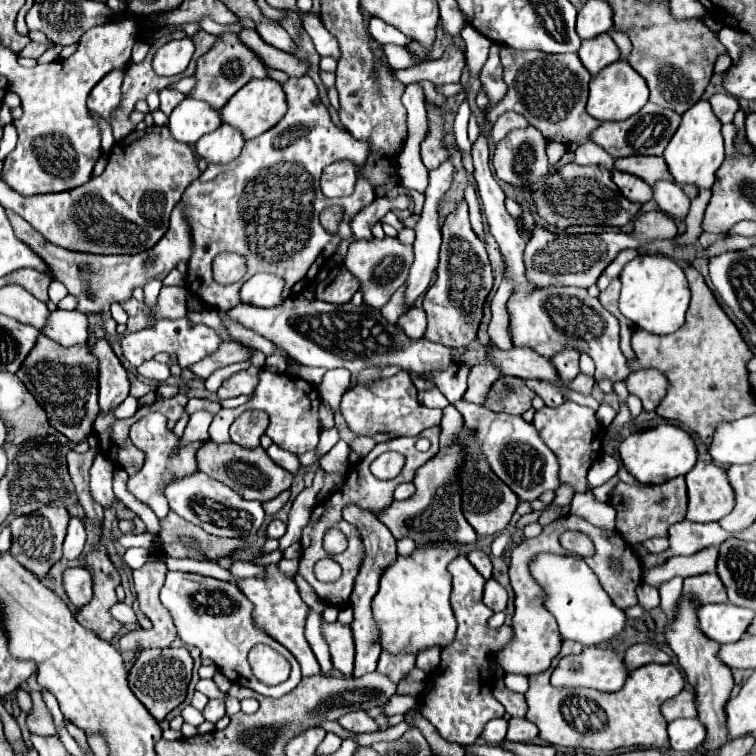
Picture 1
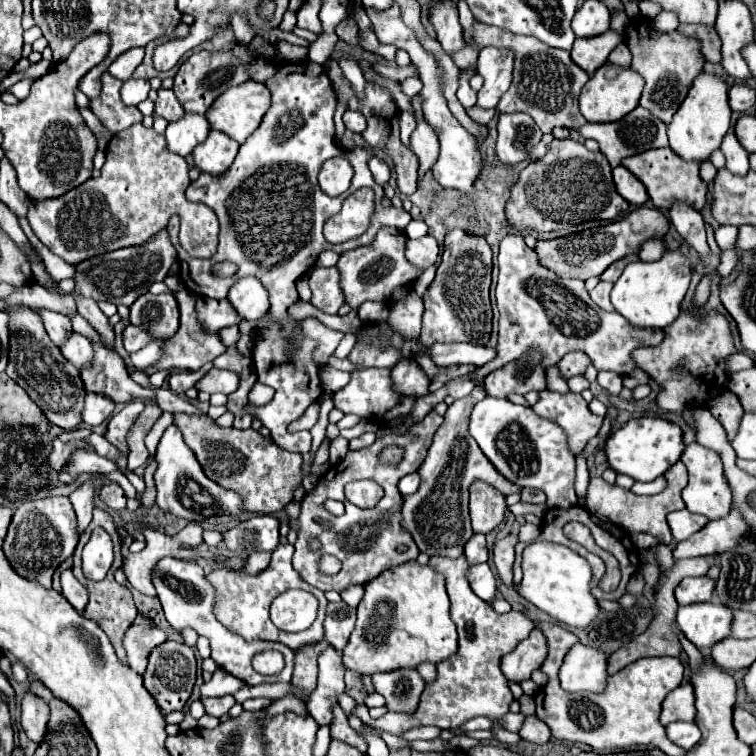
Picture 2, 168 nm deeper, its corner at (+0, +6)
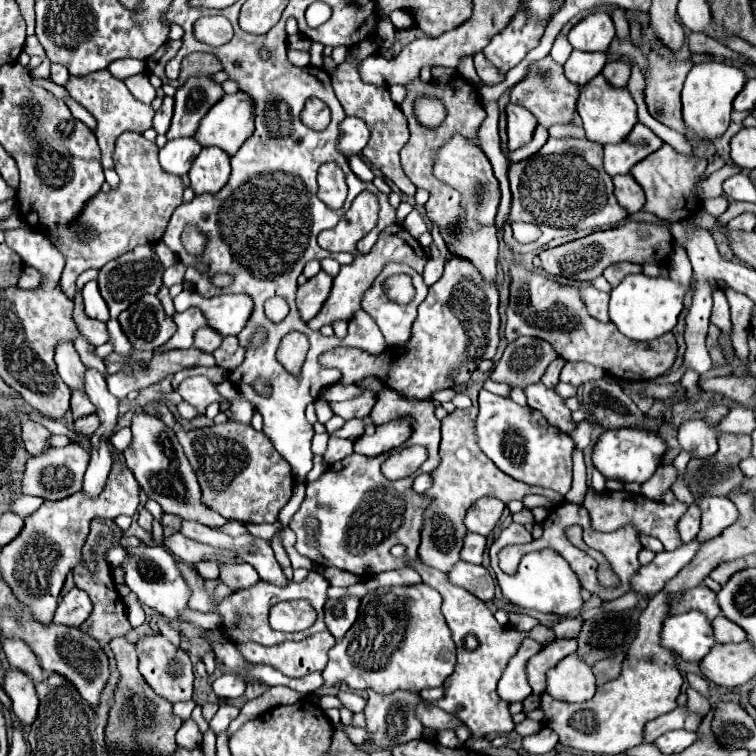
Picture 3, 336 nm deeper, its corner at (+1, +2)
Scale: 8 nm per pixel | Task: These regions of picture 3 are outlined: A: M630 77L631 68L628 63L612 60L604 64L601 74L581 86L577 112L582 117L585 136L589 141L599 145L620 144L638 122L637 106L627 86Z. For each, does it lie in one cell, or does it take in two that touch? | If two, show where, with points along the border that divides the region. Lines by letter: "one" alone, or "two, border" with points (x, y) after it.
A: two, border (600, 74), (614, 85), (627, 86)

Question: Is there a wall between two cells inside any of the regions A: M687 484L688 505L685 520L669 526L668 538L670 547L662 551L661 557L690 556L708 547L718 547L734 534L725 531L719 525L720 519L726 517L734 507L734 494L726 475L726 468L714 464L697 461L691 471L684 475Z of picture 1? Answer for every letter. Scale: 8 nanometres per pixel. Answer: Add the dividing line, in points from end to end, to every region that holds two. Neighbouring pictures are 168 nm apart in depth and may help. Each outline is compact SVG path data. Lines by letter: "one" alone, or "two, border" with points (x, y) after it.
A: two, border (685, 520), (701, 522), (717, 522)

